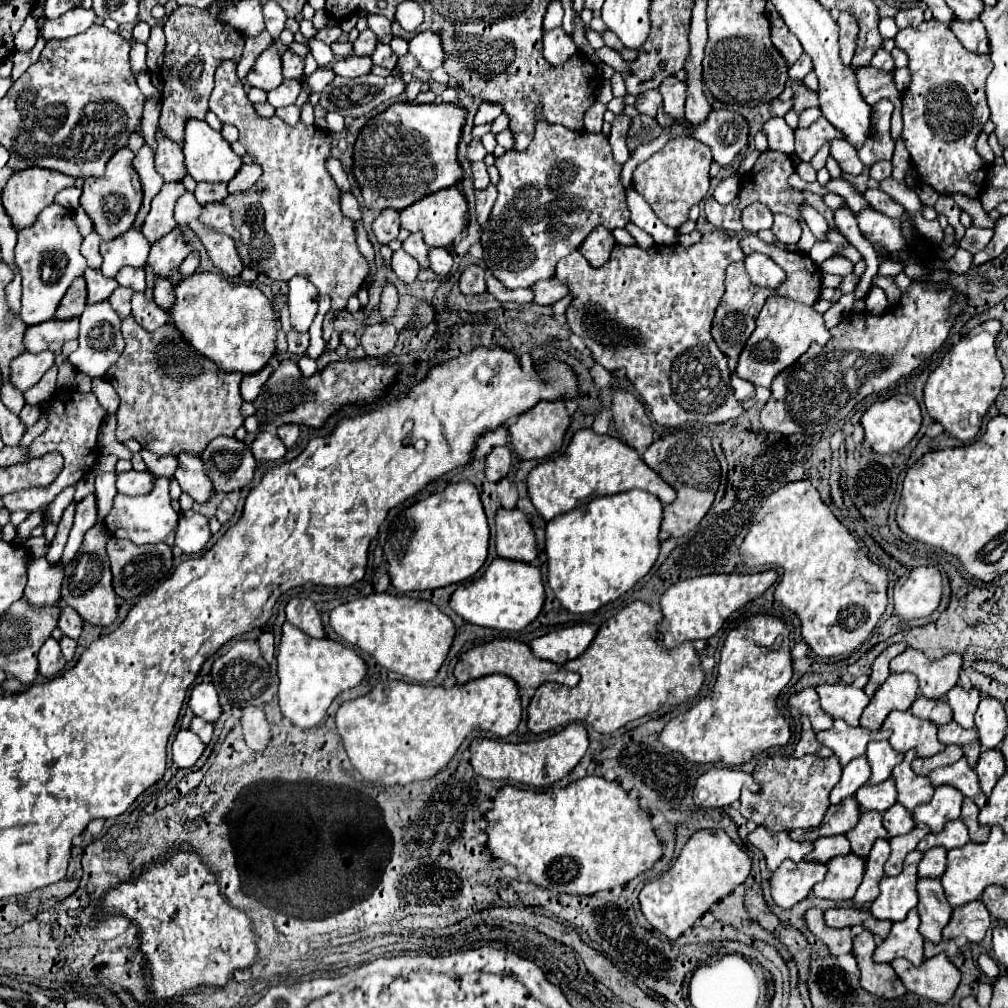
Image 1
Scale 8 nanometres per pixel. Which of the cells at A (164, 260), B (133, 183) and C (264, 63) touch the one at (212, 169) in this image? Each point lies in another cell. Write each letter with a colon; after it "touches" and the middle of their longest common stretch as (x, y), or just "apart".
A: apart
B: apart
C: apart

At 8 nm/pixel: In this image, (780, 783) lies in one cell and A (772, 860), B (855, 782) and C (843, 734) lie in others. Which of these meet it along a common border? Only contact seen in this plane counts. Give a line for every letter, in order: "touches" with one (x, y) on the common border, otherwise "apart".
A: touches (771, 831)
B: touches (834, 786)
C: touches (838, 760)

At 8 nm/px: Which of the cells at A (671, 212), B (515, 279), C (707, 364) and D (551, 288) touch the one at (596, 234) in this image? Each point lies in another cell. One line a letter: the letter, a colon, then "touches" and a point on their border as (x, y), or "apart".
A: apart
B: touches (591, 229)
C: touches (590, 262)
D: apart

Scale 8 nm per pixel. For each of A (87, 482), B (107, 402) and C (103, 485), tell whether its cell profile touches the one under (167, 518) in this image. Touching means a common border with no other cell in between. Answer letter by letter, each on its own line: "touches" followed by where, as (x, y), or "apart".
A: apart
B: apart
C: touches (111, 507)

